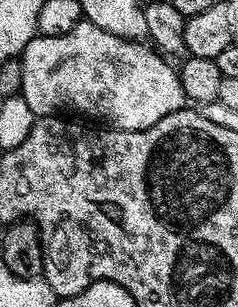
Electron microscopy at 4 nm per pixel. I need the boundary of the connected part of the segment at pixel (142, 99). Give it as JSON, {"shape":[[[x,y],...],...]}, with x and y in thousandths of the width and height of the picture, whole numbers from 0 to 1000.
{"shape":[[[366,68],[311,81],[294,107],[155,111],[101,153],[84,192],[84,309],[160,381],[231,375],[273,349],[403,388],[458,388],[496,427],[643,414],[681,381],[777,358],[782,326],[752,228],[718,218],[668,163],[605,147],[445,107]]]}

